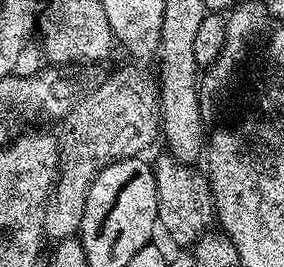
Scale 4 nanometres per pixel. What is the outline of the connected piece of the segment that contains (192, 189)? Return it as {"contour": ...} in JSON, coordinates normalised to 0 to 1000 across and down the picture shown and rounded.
{"contour":[[[574,577],[560,603],[542,603],[546,678],[553,682],[553,742],[560,745],[556,835],[630,910],[630,921],[673,921],[687,903],[732,865],[761,835],[757,745],[743,723],[743,685],[729,678],[725,655],[711,640],[697,644],[697,625],[641,614],[599,577]]]}

